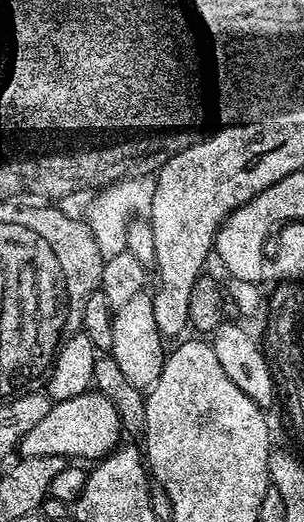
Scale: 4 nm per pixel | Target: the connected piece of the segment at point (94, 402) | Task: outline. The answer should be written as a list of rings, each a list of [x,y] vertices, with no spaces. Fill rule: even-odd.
[[[80,394],[71,400],[53,402],[47,416],[35,424],[21,441],[19,452],[22,457],[59,456],[63,459],[93,458],[100,460],[112,454],[122,445],[121,414],[117,406],[105,394]]]

